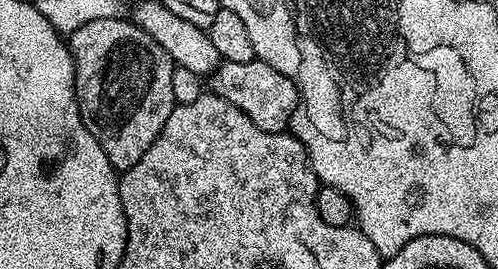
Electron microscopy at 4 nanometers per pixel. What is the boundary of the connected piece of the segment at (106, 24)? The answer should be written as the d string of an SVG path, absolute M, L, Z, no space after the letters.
M123 16L102 18L101 20L92 18L89 24L81 24L81 28L77 28L77 32L69 35L69 45L71 58L75 62L75 95L79 97L79 111L85 128L89 128L93 140L97 140L97 144L101 144L105 156L109 156L109 164L116 172L133 168L133 164L137 164L137 160L141 160L141 156L145 156L145 152L149 152L149 144L153 144L153 140L157 140L161 128L165 128L165 120L169 120L169 112L173 112L173 108L176 106L176 102L173 100L175 61L169 56L169 52L165 52L165 48L161 48L161 44L157 44L157 40L153 40L142 28Z

